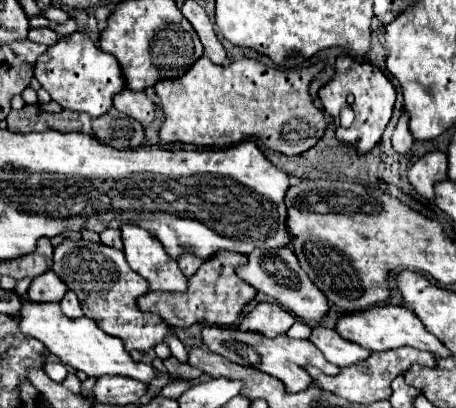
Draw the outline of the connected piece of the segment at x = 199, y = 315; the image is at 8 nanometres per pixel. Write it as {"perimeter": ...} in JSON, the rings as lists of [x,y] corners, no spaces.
{"perimeter":[[[220,251],[212,255],[208,261],[202,263],[202,267],[188,279],[188,291],[186,293],[170,293],[170,291],[148,291],[138,299],[138,307],[142,311],[154,311],[158,313],[170,327],[184,329],[194,323],[202,325],[232,325],[242,307],[252,301],[254,289],[246,281],[238,279],[234,265],[246,263],[246,255],[232,253],[232,251]]]}

